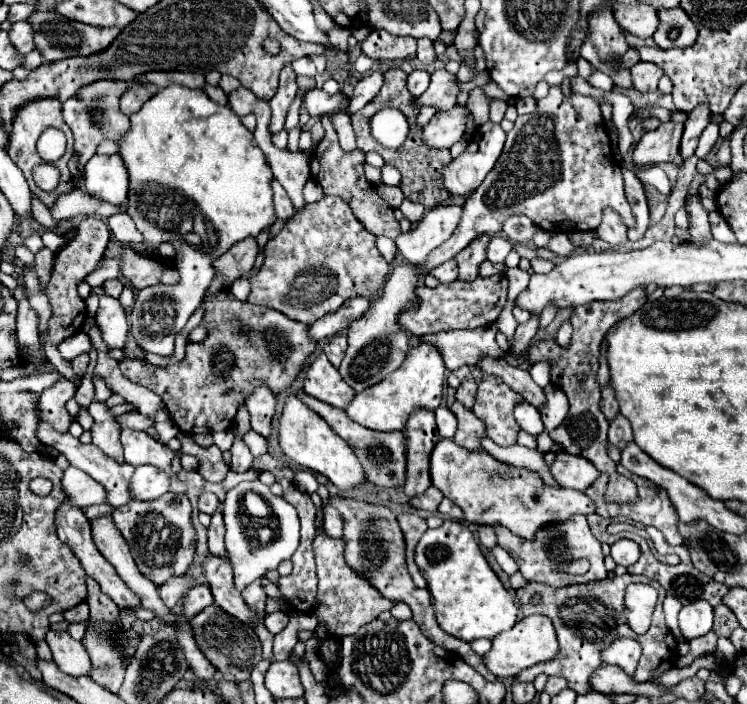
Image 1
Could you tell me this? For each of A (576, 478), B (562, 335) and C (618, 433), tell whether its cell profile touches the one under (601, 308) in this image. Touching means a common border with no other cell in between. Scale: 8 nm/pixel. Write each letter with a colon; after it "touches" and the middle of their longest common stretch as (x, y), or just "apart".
A: touches (584, 458)
B: touches (570, 339)
C: touches (607, 432)

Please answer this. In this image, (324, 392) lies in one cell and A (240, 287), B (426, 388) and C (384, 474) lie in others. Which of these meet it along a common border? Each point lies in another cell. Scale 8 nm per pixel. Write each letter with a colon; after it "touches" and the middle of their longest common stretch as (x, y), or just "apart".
A: apart
B: touches (351, 401)
C: touches (322, 401)

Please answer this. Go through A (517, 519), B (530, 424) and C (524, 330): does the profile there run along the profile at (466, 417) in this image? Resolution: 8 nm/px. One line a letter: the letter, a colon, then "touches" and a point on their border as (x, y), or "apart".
A: touches (464, 447)
B: apart
C: apart

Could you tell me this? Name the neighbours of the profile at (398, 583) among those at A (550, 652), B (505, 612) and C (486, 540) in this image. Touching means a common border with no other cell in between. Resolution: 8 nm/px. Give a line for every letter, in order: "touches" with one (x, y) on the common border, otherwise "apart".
A: touches (488, 669)
B: touches (439, 624)
C: apart

